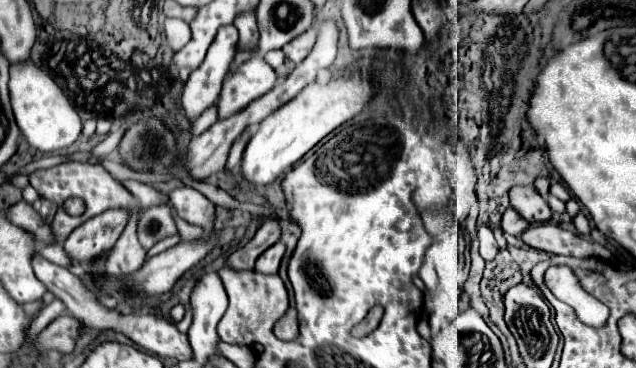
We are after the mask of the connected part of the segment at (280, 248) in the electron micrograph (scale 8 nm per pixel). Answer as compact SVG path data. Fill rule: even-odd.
M277 242L277 244L273 244L269 250L265 250L265 252L257 258L255 268L257 268L259 272L263 272L263 274L277 274L283 254L285 254L285 244L283 244L283 242Z

